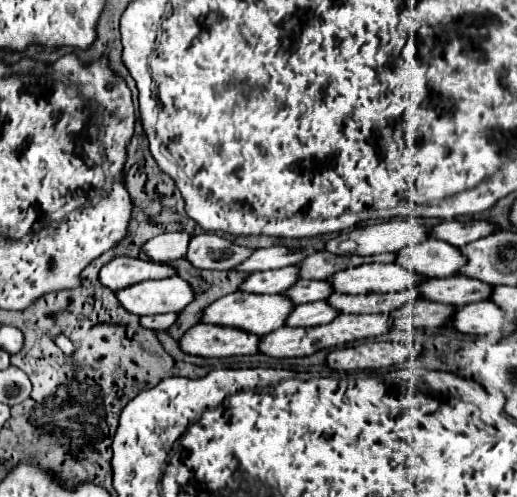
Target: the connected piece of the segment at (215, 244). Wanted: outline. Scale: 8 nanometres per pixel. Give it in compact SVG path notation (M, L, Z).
M206 232L192 238L186 258L200 270L232 270L248 260L252 252L254 248L240 246L224 236Z

